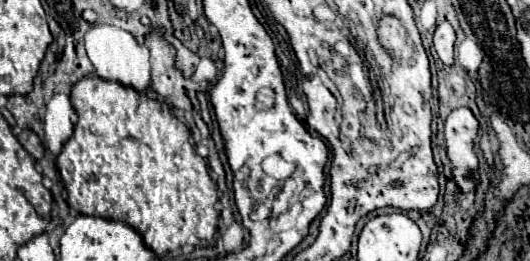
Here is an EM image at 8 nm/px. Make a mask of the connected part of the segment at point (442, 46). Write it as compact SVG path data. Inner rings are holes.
M443 21L435 35L433 35L433 45L437 55L453 55L453 45L455 45L455 31L449 21Z

